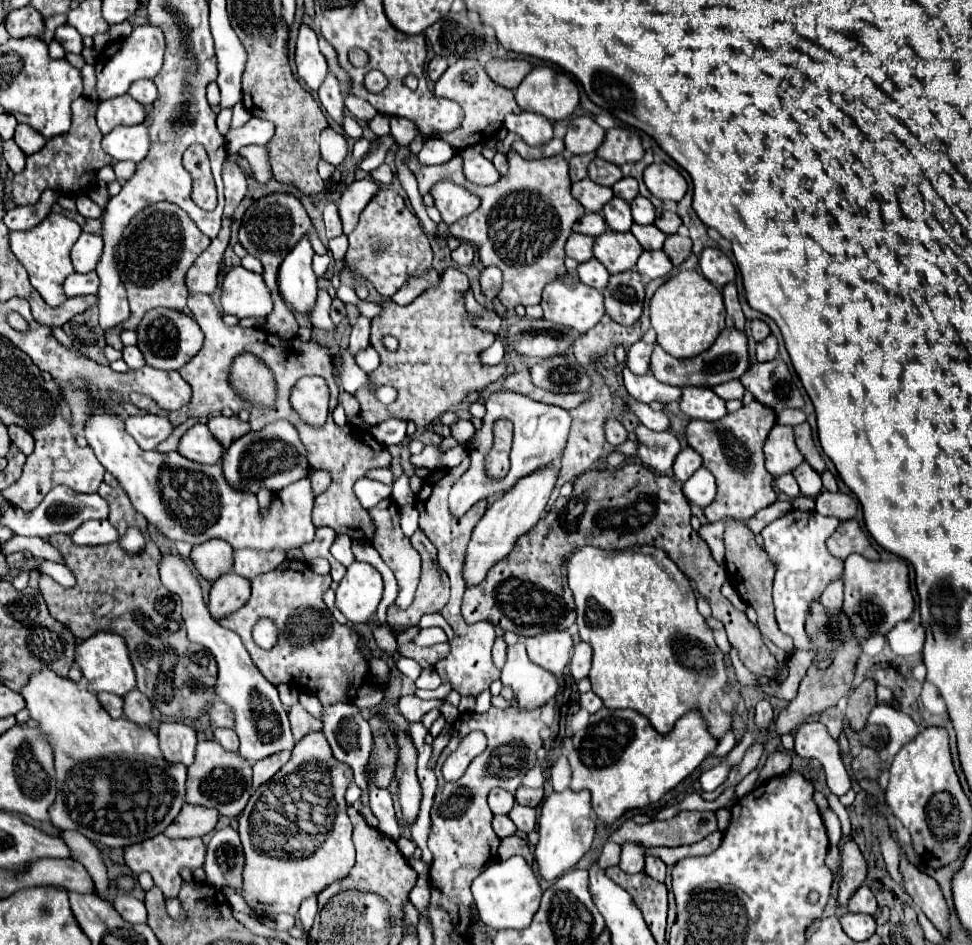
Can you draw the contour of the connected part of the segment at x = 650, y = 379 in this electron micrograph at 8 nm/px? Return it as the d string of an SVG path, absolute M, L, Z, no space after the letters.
M623 367L623 383L625 389L639 401L656 401L659 396L666 396L666 403L679 400L681 389L661 383L655 379L651 369L645 375L635 375L629 367Z

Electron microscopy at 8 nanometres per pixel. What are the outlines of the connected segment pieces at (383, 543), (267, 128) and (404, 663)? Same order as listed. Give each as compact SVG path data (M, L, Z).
M383 499L375 507L369 509L369 517L375 523L375 535L371 545L379 551L381 559L387 563L387 567L395 573L395 579L399 583L399 595L397 595L397 605L399 607L409 607L413 597L415 597L415 587L419 583L419 571L421 571L421 559L419 553L411 547L411 541L403 535L401 525L399 525L399 507L393 499Z
M251 117L247 125L241 129L229 131L225 141L227 141L227 153L233 155L239 151L239 147L251 145L266 145L275 133L275 126L272 122L261 119L261 117Z
M399 657L399 661L395 663L395 667L399 669L399 673L403 673L403 675L407 675L409 679L417 679L419 677L419 673L421 673L421 667L419 667L419 663L415 663L413 659L407 659L407 657Z

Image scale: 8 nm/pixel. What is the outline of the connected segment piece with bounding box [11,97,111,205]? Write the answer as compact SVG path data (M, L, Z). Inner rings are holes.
M79 97L71 103L71 109L73 109L71 129L63 135L51 137L41 151L27 157L25 169L13 177L11 195L15 205L35 205L45 189L53 189L61 195L89 193L91 189L95 189L99 169L111 165L111 157L101 149L103 135L95 123L97 103L87 97Z

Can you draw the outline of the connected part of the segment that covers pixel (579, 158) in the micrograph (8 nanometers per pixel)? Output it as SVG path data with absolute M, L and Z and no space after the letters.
M591 153L591 155L567 155L569 175L571 175L573 183L587 177L587 165L591 163L593 157L595 157L595 153Z

